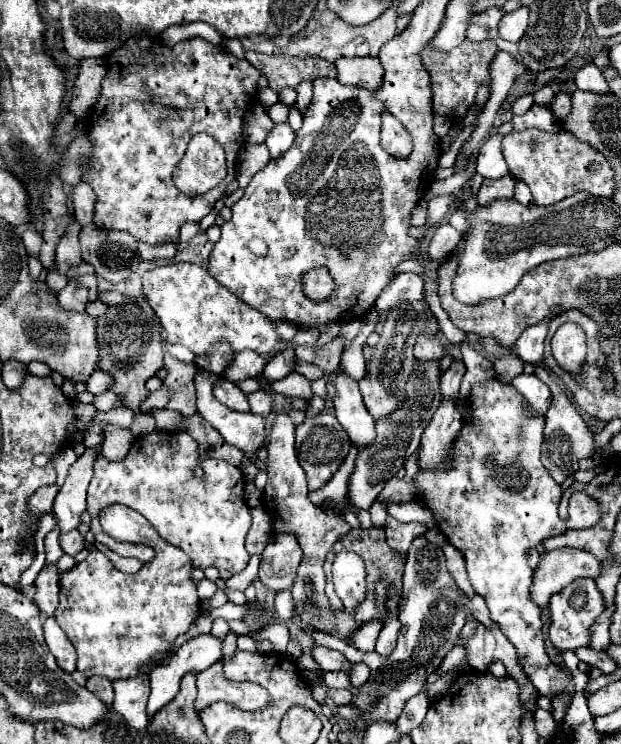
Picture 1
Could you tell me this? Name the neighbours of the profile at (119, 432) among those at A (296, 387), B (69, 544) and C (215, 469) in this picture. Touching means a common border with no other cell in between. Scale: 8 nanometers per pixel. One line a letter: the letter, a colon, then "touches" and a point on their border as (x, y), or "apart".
A: apart
B: apart
C: touches (119, 459)

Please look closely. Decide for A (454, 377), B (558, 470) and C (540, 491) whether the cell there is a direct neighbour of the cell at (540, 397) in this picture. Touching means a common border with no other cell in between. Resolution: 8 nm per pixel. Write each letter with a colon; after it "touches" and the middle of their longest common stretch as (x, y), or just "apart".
A: apart
B: touches (549, 390)
C: touches (524, 402)

